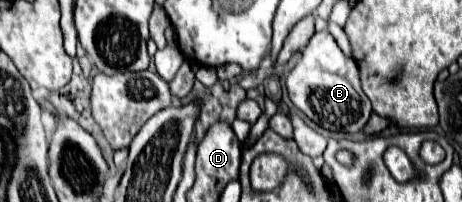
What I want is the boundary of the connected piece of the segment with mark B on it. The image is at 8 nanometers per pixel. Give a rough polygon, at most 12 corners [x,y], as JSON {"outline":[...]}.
{"outline":[[328,30],[286,76],[292,104],[332,132],[372,114],[358,68]]}

